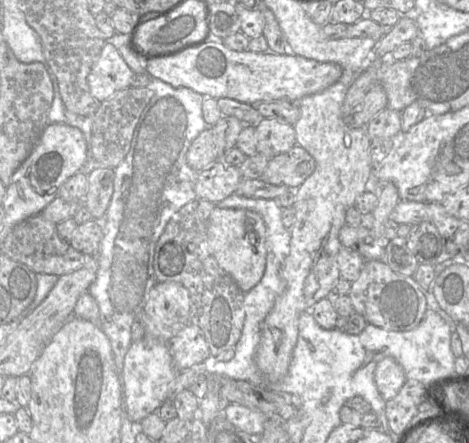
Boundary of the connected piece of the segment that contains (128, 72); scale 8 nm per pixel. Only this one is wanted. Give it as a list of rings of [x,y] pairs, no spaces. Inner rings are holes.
[[[106,41],[95,60],[87,82],[92,96],[100,103],[117,92],[132,87],[134,72],[126,64],[118,49]]]

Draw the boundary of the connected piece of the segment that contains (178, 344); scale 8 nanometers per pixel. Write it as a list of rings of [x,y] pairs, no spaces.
[[[188,324],[174,336],[168,346],[174,366],[178,371],[203,363],[211,356],[203,332],[192,324]]]

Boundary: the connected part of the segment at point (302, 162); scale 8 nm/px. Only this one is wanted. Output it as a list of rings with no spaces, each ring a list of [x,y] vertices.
[[[296,144],[289,151],[270,158],[260,180],[272,185],[298,188],[314,170],[315,160],[313,157],[304,148]]]

